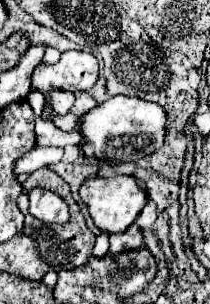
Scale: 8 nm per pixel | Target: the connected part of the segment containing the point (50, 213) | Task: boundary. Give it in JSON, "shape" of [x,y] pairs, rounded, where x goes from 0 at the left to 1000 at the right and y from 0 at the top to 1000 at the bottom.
{"shape":[[[152,622],[143,648],[143,707],[210,734],[314,734],[324,727],[324,674],[229,622]]]}

